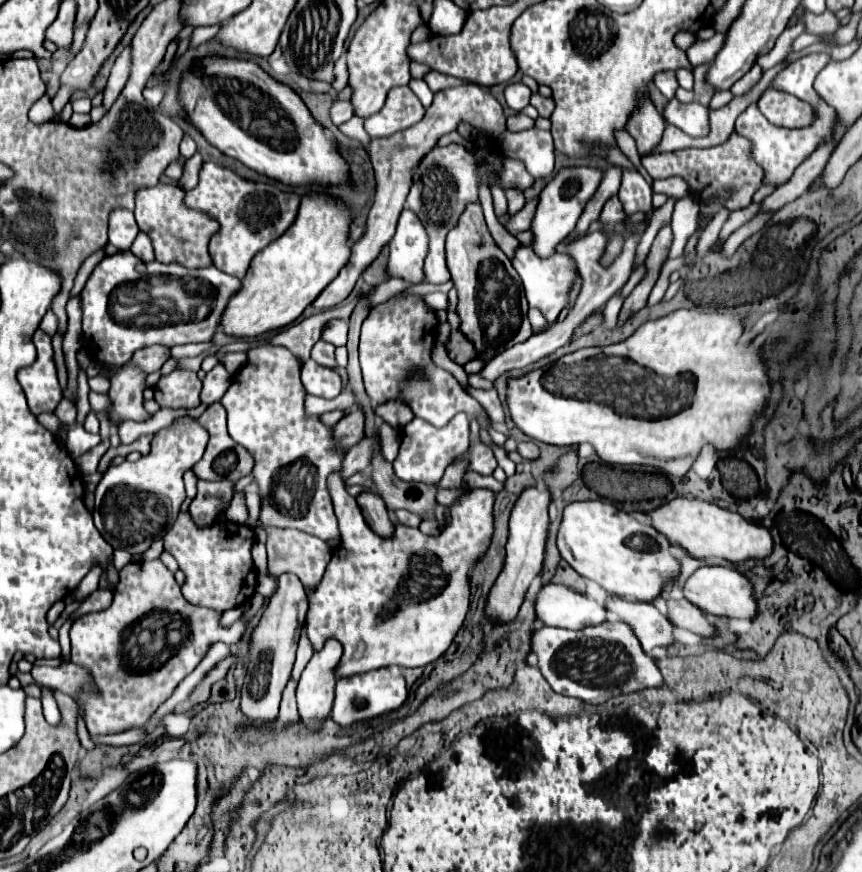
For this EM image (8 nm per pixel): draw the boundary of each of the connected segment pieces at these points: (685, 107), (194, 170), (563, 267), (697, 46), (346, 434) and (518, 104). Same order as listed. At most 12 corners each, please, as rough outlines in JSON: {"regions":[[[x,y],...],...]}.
{"regions":[[[672,99],[664,109],[670,125],[690,137],[710,131],[708,107]],[[184,167],[180,187],[194,189],[198,183],[200,167]],[[566,255],[512,261],[530,307],[554,323],[568,305],[576,267]],[[725,33],[697,40],[686,54],[692,67],[712,63]],[[362,407],[334,425],[334,437],[344,449],[364,437]],[[510,83],[504,91],[506,103],[522,111],[530,103],[530,89],[524,83]]]}

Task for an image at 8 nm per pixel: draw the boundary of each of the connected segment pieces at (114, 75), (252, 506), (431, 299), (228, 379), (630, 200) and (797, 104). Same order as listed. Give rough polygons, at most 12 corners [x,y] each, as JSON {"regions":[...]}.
{"regions":[[[130,47],[116,59],[104,89],[106,111],[118,99],[130,73]],[[246,491],[248,527],[256,527],[260,497],[256,491]],[[430,293],[422,299],[428,307],[446,309],[446,293]],[[218,363],[202,381],[200,401],[220,401],[232,375]],[[624,171],[618,197],[626,215],[652,209],[652,187]],[[776,89],[758,107],[778,127],[806,127],[812,107]]]}

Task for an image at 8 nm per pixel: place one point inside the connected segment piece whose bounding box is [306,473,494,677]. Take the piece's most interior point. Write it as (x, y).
(400, 601)

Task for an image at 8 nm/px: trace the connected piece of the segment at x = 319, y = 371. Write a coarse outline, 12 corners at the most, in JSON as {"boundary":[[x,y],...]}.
{"boundary":[[308,359],[302,383],[310,395],[334,399],[342,391],[336,371]]}

